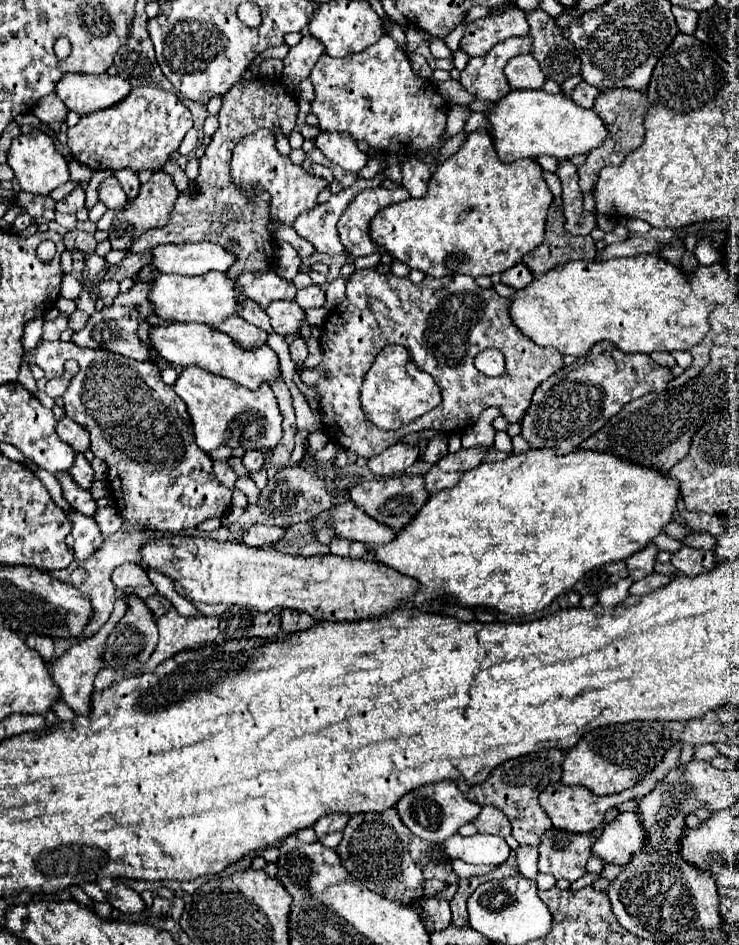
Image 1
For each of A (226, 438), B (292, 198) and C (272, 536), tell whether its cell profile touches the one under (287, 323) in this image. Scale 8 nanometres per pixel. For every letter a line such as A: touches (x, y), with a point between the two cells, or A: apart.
A: apart
B: apart
C: apart

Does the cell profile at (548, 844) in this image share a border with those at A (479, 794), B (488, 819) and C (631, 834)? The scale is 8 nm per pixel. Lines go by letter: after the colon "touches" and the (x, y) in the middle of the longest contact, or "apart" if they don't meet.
A: touches (542, 836)
B: apart
C: touches (592, 844)

